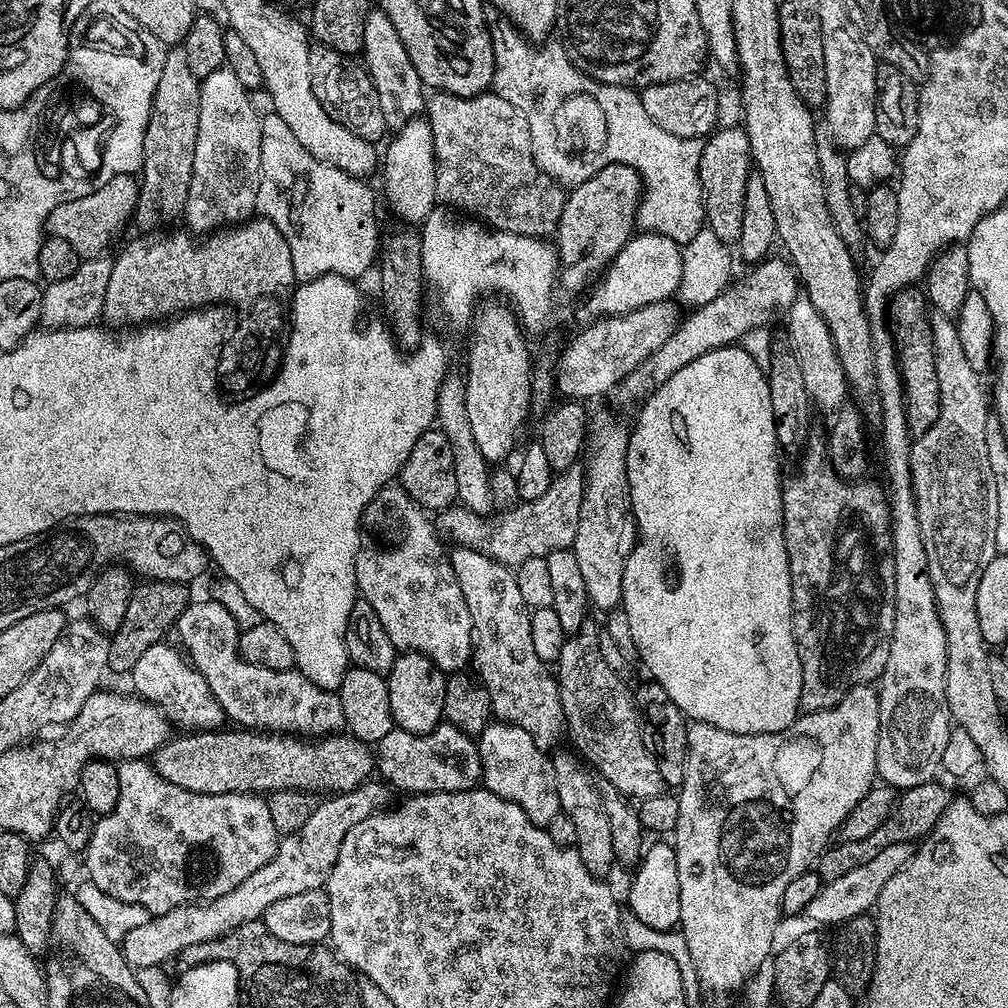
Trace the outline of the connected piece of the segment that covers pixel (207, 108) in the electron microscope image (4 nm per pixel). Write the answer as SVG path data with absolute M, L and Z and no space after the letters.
M227 66L214 70L214 74L200 81L194 174L190 178L188 205L184 207L183 215L193 233L215 233L229 222L249 219L257 211L256 199L262 170L262 116L256 113L251 98L249 90L238 82Z

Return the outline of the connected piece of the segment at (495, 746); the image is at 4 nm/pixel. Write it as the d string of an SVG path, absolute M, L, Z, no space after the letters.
M490 722L480 731L478 747L480 749L483 787L498 794L498 798L506 798L510 802L522 806L526 818L530 818L530 822L535 824L547 826L555 816L561 815L558 786L555 785L555 770L552 768L549 753L537 744L533 736L526 734L526 730L507 722Z

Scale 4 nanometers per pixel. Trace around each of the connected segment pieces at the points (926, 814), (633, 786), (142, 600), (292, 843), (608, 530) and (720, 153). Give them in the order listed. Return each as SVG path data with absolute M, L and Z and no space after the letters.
M940 782L913 784L912 787L903 789L896 807L886 818L886 822L882 822L882 826L878 826L878 830L874 830L870 838L862 838L858 842L836 842L824 849L818 860L821 881L827 882L834 878L842 878L842 874L850 874L854 866L862 866L862 862L870 862L870 858L886 850L886 846L912 844L923 840L953 799L953 793L948 793Z
M586 622L562 646L558 683L566 732L576 743L575 751L596 767L595 775L600 775L607 787L636 802L654 798L654 794L665 792L664 779L658 774L658 762L649 754L640 733L633 693L630 688L628 692L621 676L606 666L606 658L600 653L600 638L601 633L596 632L592 622Z
M148 580L133 587L129 594L124 621L116 632L111 633L108 642L108 667L113 673L131 673L134 662L142 658L142 653L150 650L150 646L161 643L167 637L164 635L175 629L176 619L188 609L188 591L190 588L187 584L171 584L161 580Z
M365 782L349 792L332 794L321 799L324 801L313 807L310 818L306 818L306 823L302 825L302 830L283 837L277 843L274 858L270 858L266 866L254 870L254 874L250 874L250 878L242 882L242 886L234 886L230 894L222 894L207 902L178 905L168 913L153 915L144 926L135 927L122 941L126 962L133 970L167 965L167 960L171 956L172 959L179 957L186 946L198 946L198 942L216 940L246 922L261 919L264 911L282 898L306 894L306 890L324 888L334 870L334 862L338 862L338 854L342 850L346 834L389 807L389 785L383 782L372 783Z
M600 416L591 421L586 441L586 459L583 461L584 493L582 494L582 514L578 514L578 534L572 543L572 553L578 558L582 570L582 582L586 582L586 594L593 609L601 608L604 614L619 609L622 604L624 587L622 578L626 575L628 555L636 547L638 520L632 511L632 500L628 496L628 475L626 474L626 450L629 429L623 428L616 420Z
M720 126L703 141L703 145L698 174L704 199L706 228L713 231L724 244L732 246L742 234L742 202L746 202L746 182L754 168L748 136L743 127Z

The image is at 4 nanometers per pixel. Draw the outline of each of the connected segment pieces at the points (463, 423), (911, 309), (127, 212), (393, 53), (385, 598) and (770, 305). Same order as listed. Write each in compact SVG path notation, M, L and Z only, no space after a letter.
M449 374L444 377L442 386L438 390L436 418L439 431L444 432L446 438L450 438L450 446L454 450L454 478L459 503L471 512L477 512L479 516L488 516L493 511L488 482L490 465L488 460L482 458L482 450L478 450L474 442L474 434L470 431L470 418L466 416L466 390L463 375Z
M919 287L904 288L890 301L886 313L890 321L892 342L896 345L896 361L900 363L900 374L904 378L904 409L906 422L913 437L926 434L938 418L940 391L938 374L934 370L934 350L932 349L932 322L930 308Z
M135 175L116 176L110 182L106 182L102 190L95 190L77 198L75 203L57 208L51 220L52 229L75 244L74 250L81 258L94 260L109 251L107 248L123 234L124 227L135 217L139 193L140 186Z
M369 11L366 18L363 56L368 77L374 82L374 90L382 106L385 125L389 129L399 130L403 124L417 119L426 108L426 86L420 81L418 70L414 70L414 62L410 62L410 54L406 54L406 46L402 46L402 38L398 38L394 22L390 22L382 11Z
M380 488L360 517L356 586L363 600L374 606L374 614L378 614L382 626L386 626L386 634L390 634L390 642L394 642L398 650L426 654L434 666L451 674L469 667L474 651L472 619L470 610L466 610L466 598L462 598L462 586L458 586L458 578L454 578L449 553L440 545L441 537L428 516L429 513L415 504L403 488Z
M765 259L757 263L756 268L740 284L740 289L735 292L732 286L718 294L713 301L706 302L700 307L693 307L687 315L681 319L680 327L658 346L652 354L634 371L625 376L618 385L621 392L628 400L643 401L652 395L657 384L668 380L682 366L694 362L694 358L702 358L702 354L713 352L716 348L726 348L743 341L744 335L755 328L763 328L771 325L772 315L775 312L783 313L796 300L798 295L798 277L795 268L787 259Z

